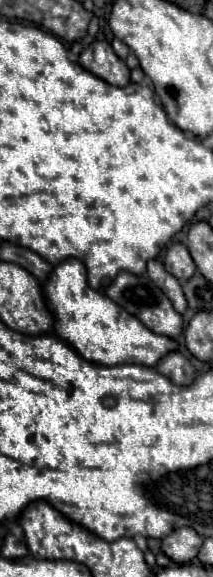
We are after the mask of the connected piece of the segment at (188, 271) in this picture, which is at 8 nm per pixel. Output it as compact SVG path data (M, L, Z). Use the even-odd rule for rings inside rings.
M175 243L167 249L163 263L165 263L167 271L171 271L171 275L175 275L179 281L187 281L195 273L195 263L193 263L187 247L181 243Z

